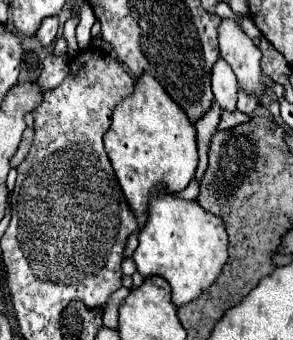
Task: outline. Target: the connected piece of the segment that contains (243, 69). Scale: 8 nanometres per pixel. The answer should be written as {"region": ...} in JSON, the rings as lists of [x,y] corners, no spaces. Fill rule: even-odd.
{"region":[[[223,20],[219,26],[221,58],[233,68],[239,88],[257,100],[263,100],[267,86],[261,72],[261,50],[233,20]]]}

